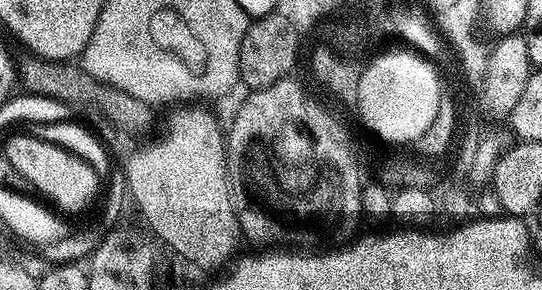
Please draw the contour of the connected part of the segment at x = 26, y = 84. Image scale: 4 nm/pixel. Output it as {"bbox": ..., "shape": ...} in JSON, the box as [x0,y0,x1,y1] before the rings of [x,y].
{"bbox":[18,54,154,138],"shape":[[[31,54],[25,55],[25,60],[18,64],[18,84],[25,93],[32,93],[40,95],[42,98],[58,99],[62,103],[70,104],[73,106],[82,103],[88,104],[93,100],[102,111],[108,115],[108,120],[116,128],[125,128],[123,130],[129,137],[137,138],[143,132],[148,132],[152,128],[152,112],[154,112],[153,105],[142,102],[138,98],[134,98],[130,94],[126,94],[117,88],[109,88],[106,84],[98,84],[96,79],[90,73],[84,71],[79,63],[69,62],[67,60],[43,60],[40,56],[33,56]]]}

